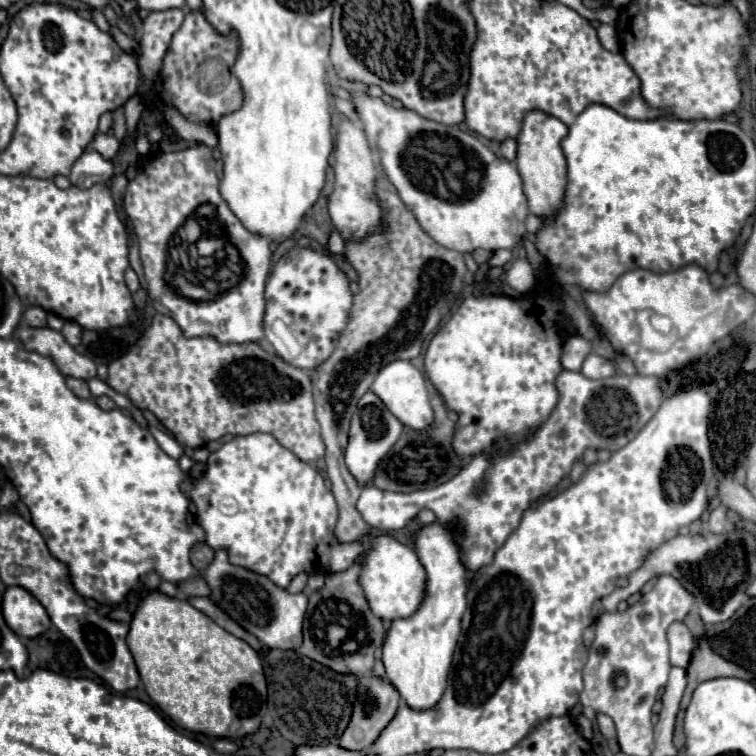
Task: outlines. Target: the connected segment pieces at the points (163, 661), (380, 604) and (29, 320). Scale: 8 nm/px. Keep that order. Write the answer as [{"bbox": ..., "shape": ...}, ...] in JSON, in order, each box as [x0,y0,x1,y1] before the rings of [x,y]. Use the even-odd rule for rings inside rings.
[{"bbox":[128,590,266,738],"shape":[[[158,590],[148,592],[140,602],[130,622],[128,648],[138,666],[140,680],[154,704],[170,716],[180,728],[202,732],[218,738],[242,738],[256,732],[266,714],[266,678],[260,656],[244,640],[220,628],[204,612],[196,610],[186,598],[166,596]]]},{"bbox":[360,536,426,620],"shape":[[[378,536],[370,544],[370,552],[364,560],[360,584],[368,598],[372,612],[382,620],[398,620],[412,616],[426,598],[426,572],[416,552],[392,536]]]},{"bbox":[24,306,46,328],"shape":[[[32,306],[24,312],[24,322],[32,328],[44,328],[46,326],[46,310],[40,306]]]}]

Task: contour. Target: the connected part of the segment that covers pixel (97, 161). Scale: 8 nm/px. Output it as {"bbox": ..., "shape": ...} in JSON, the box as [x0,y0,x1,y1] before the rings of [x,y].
{"bbox":[70,152,112,188],"shape":[[[84,152],[70,172],[70,182],[78,188],[104,184],[112,178],[112,162],[104,160],[98,152]]]}

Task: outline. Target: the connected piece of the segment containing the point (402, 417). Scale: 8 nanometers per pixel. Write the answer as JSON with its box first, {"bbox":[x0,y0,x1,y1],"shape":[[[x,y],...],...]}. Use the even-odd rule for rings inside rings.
{"bbox":[372,360,434,430],"shape":[[[394,360],[392,364],[386,364],[380,368],[376,374],[376,380],[372,382],[372,392],[386,404],[386,408],[408,428],[412,430],[424,430],[432,420],[434,412],[428,400],[428,390],[426,390],[426,380],[418,368],[414,368],[408,360]]]}

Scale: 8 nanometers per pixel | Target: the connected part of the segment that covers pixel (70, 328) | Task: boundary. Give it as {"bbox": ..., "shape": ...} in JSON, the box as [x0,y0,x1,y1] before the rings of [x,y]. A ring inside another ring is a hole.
{"bbox":[62,322,82,346],"shape":[[[66,322],[64,328],[62,328],[62,334],[68,340],[68,344],[78,346],[80,344],[80,338],[82,338],[82,328],[76,322]]]}

